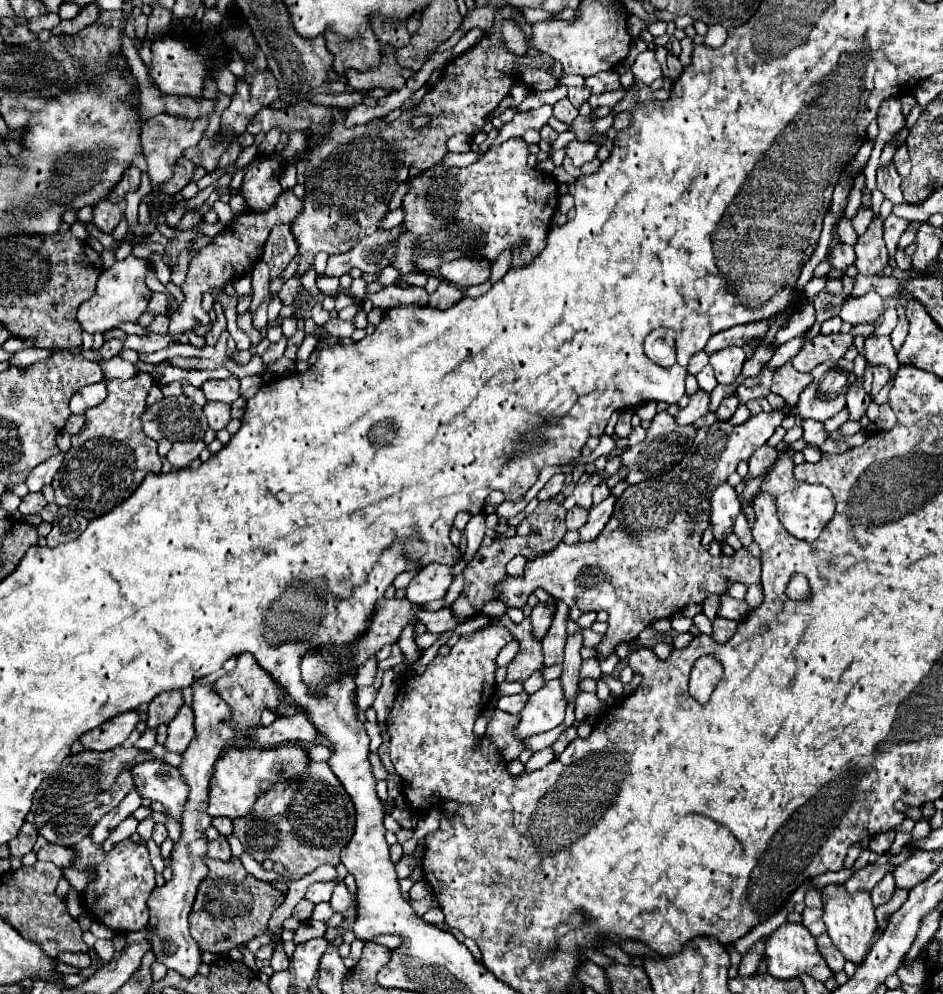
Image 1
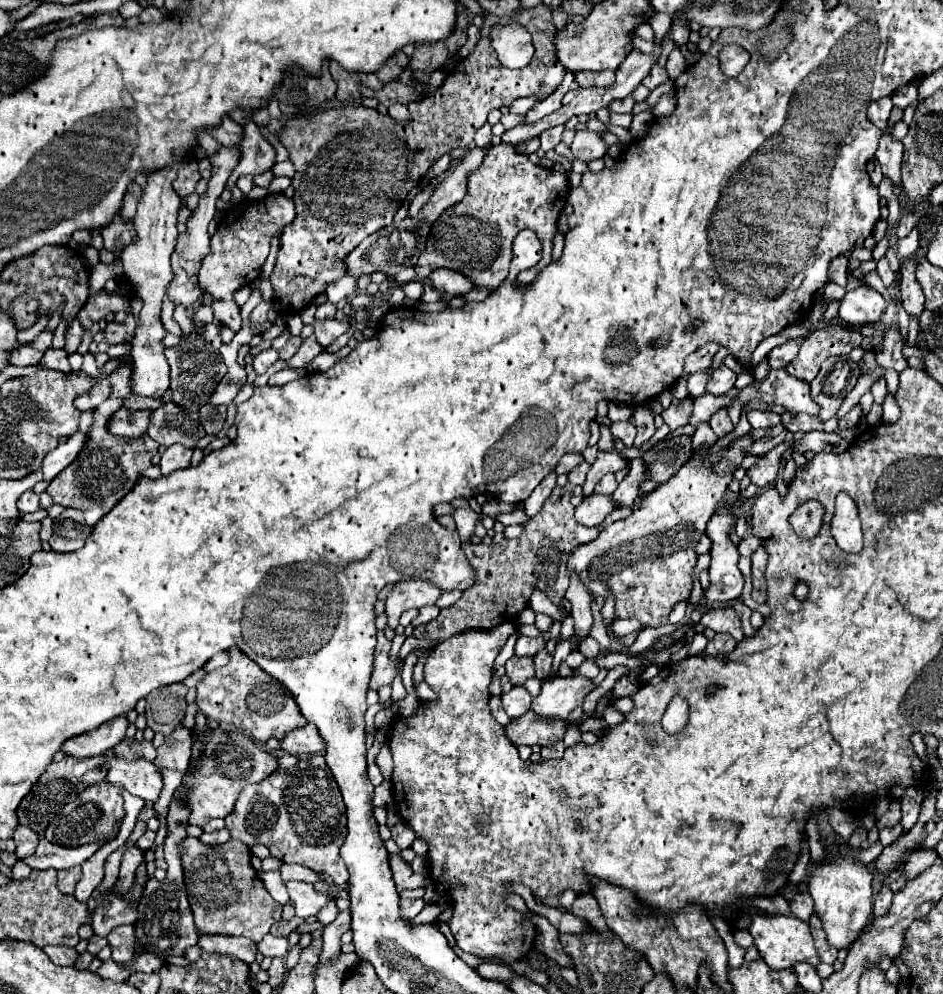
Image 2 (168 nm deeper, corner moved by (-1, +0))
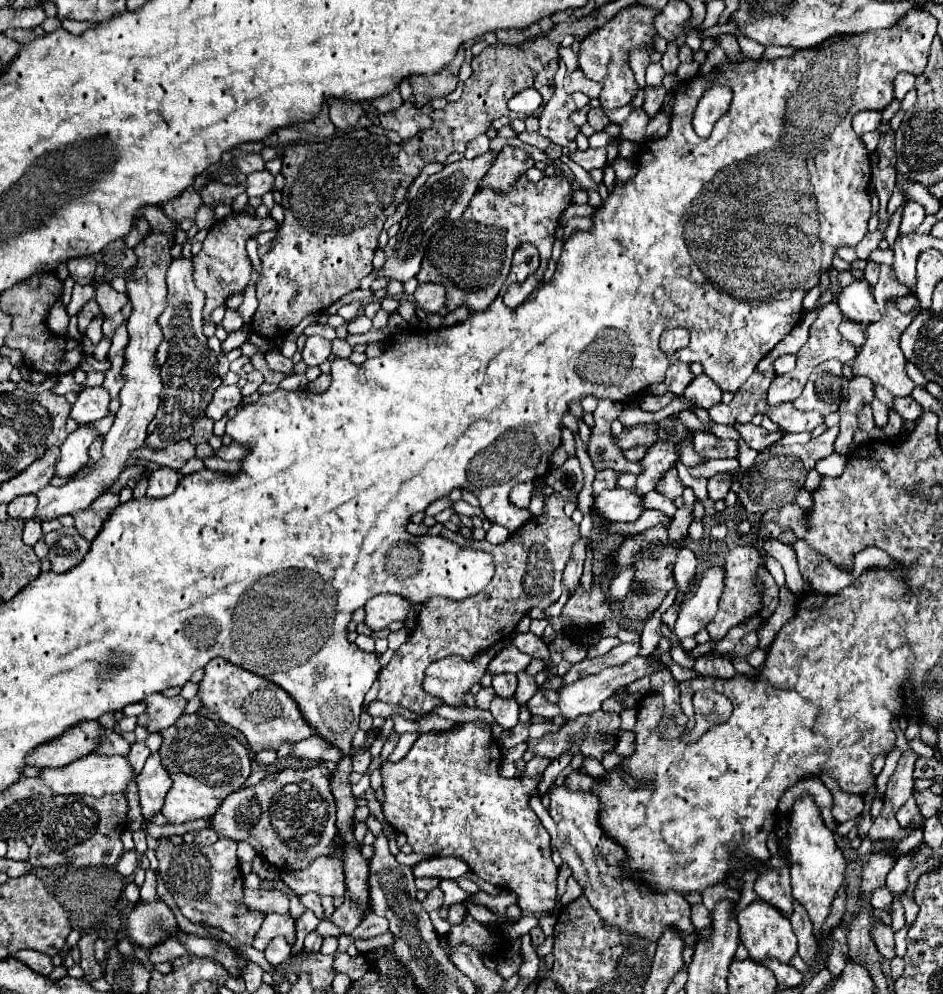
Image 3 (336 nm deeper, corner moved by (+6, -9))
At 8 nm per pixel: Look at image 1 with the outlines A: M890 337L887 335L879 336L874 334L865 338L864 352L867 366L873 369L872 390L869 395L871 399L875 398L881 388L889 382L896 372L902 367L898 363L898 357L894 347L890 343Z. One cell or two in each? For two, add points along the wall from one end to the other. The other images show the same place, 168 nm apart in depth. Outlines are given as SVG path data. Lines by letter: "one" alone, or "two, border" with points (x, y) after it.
A: two, border (873, 369), (876, 365), (883, 364), (891, 377)

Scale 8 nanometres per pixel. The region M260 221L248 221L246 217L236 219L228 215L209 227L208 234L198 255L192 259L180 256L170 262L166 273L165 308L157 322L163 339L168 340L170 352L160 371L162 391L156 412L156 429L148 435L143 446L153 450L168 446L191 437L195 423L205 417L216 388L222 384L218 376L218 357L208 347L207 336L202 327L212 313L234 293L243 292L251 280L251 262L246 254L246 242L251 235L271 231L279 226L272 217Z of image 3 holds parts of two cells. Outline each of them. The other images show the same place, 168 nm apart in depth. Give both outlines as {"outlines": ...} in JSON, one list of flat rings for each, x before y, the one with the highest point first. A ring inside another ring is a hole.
{"outlines":[[[228,215,225,219,217,221,216,224,209,227,201,251,191,259,194,284,200,292,204,292,206,297,203,309,203,319,206,323,210,321,210,313,220,305,224,305,226,299,234,293,243,292,249,284,251,280,251,262,246,254,246,242,248,239,250,240,254,233,268,232,279,226,278,222,272,217,265,218,260,219,260,221,248,221,246,217,236,219,236,217]],[[180,256,171,261,165,280,165,308,157,322,163,339,170,344,170,352,160,371,162,391,155,416,156,429,143,443,143,446,153,450,167,449,170,445,190,438,194,424,205,417,214,391,223,382,218,376,218,357,208,347,207,336,202,333,202,327,206,323,203,319,206,297,194,284,191,259]]]}

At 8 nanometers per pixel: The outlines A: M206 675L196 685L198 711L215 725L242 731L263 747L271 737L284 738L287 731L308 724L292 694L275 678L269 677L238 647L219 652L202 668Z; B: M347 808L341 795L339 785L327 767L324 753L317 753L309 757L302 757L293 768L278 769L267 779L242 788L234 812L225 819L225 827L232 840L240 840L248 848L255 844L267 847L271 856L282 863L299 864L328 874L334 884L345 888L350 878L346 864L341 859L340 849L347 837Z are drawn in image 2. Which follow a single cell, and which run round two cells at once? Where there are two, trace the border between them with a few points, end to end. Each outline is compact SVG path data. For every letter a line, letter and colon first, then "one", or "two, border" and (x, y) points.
A: two, border (228, 651), (229, 660), (227, 663), (214, 668), (206, 674)
B: one

